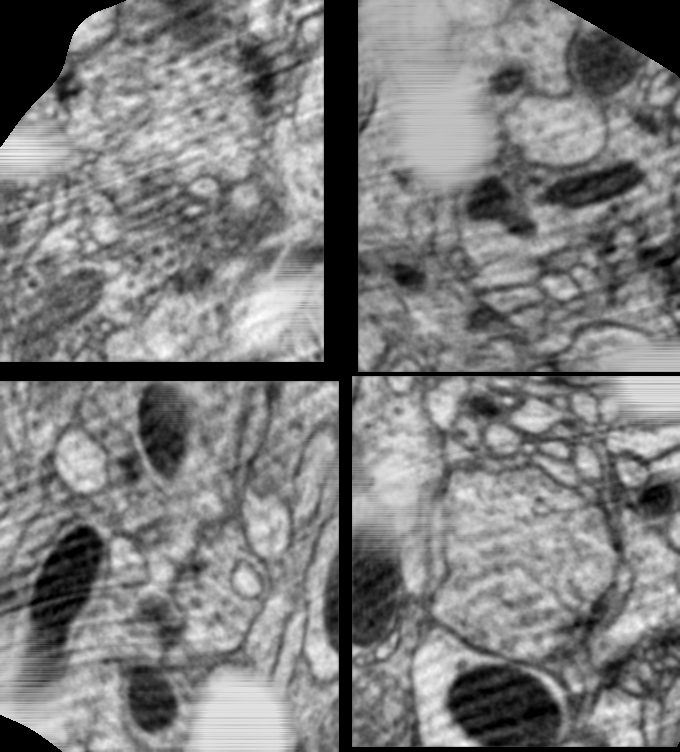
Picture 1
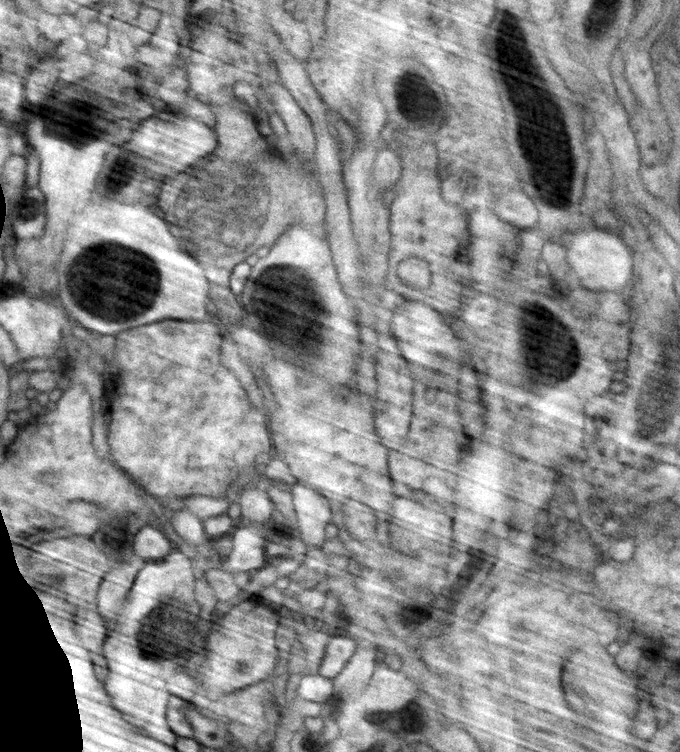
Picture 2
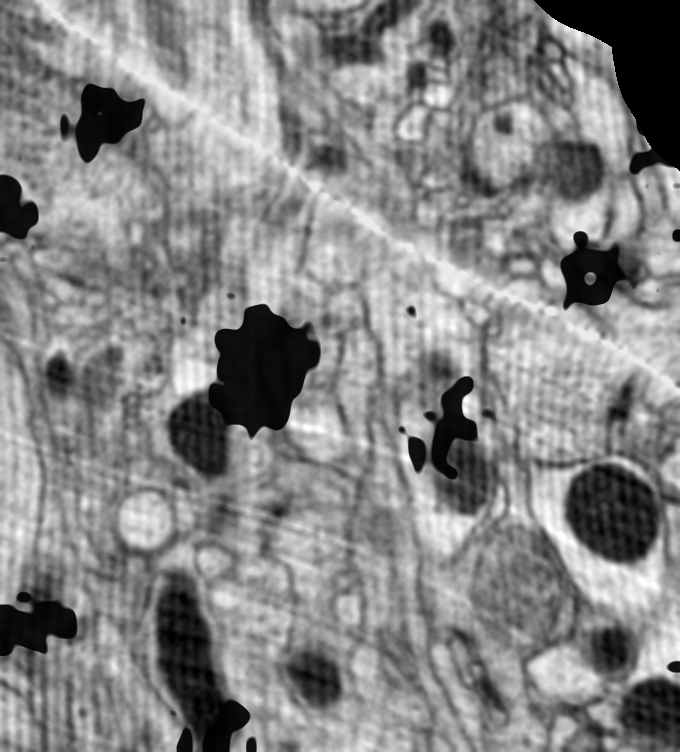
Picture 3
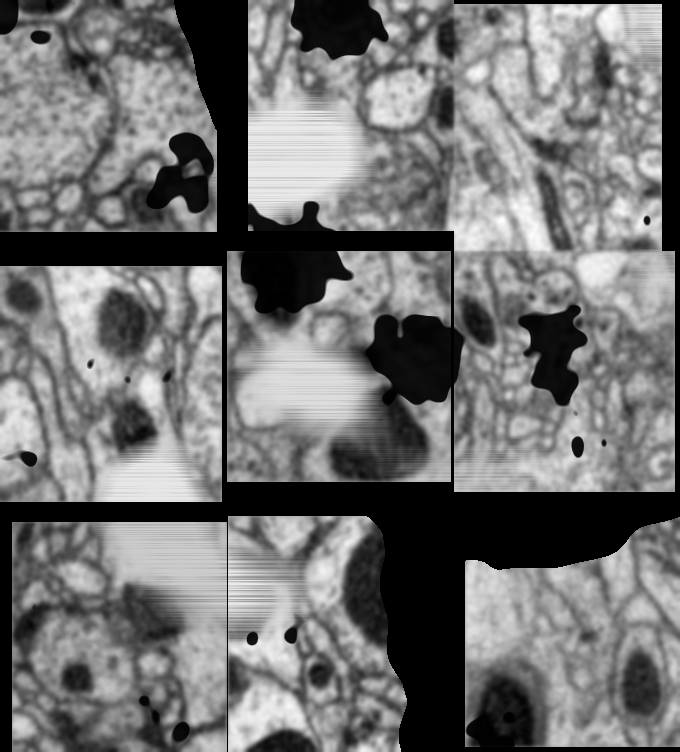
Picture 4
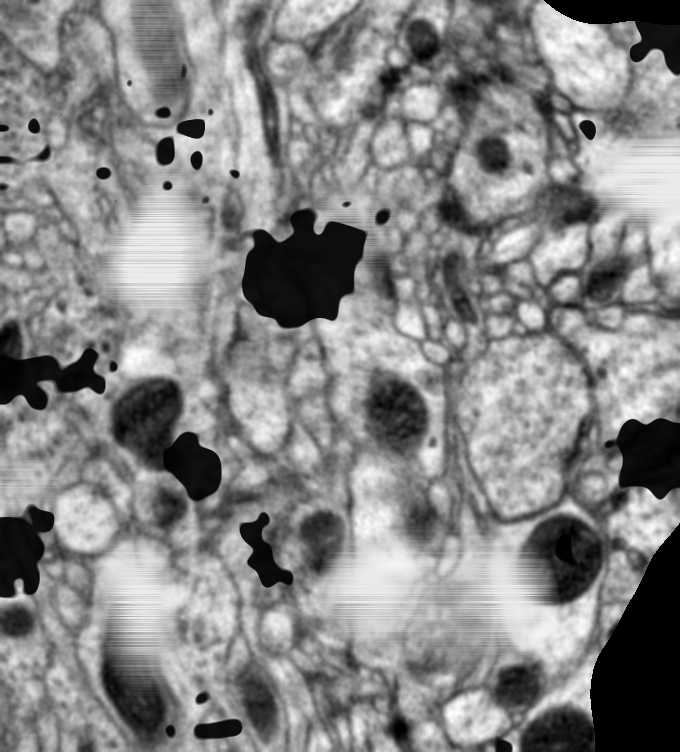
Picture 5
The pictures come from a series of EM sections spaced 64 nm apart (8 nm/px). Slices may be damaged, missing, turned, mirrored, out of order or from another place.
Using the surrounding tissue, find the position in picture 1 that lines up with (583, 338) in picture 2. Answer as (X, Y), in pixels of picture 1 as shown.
(130, 410)

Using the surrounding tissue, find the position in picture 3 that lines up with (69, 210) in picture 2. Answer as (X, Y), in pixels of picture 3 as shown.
(663, 603)

